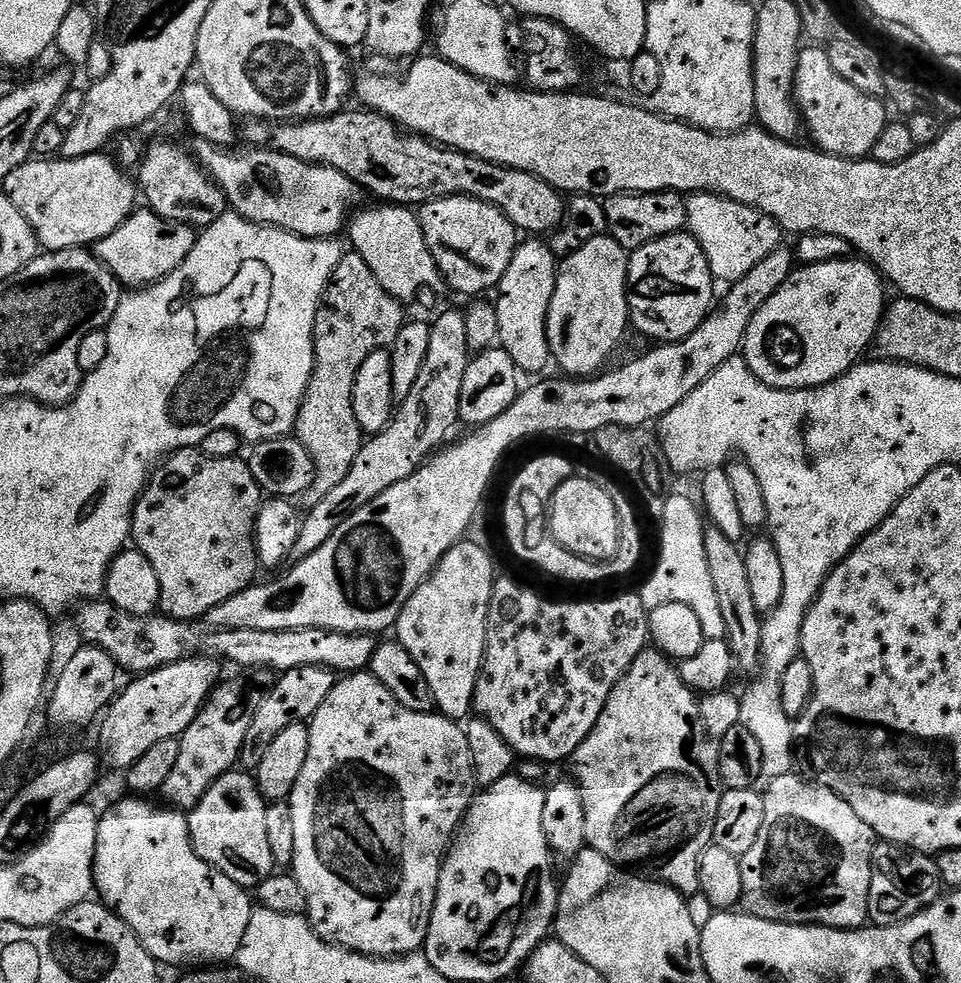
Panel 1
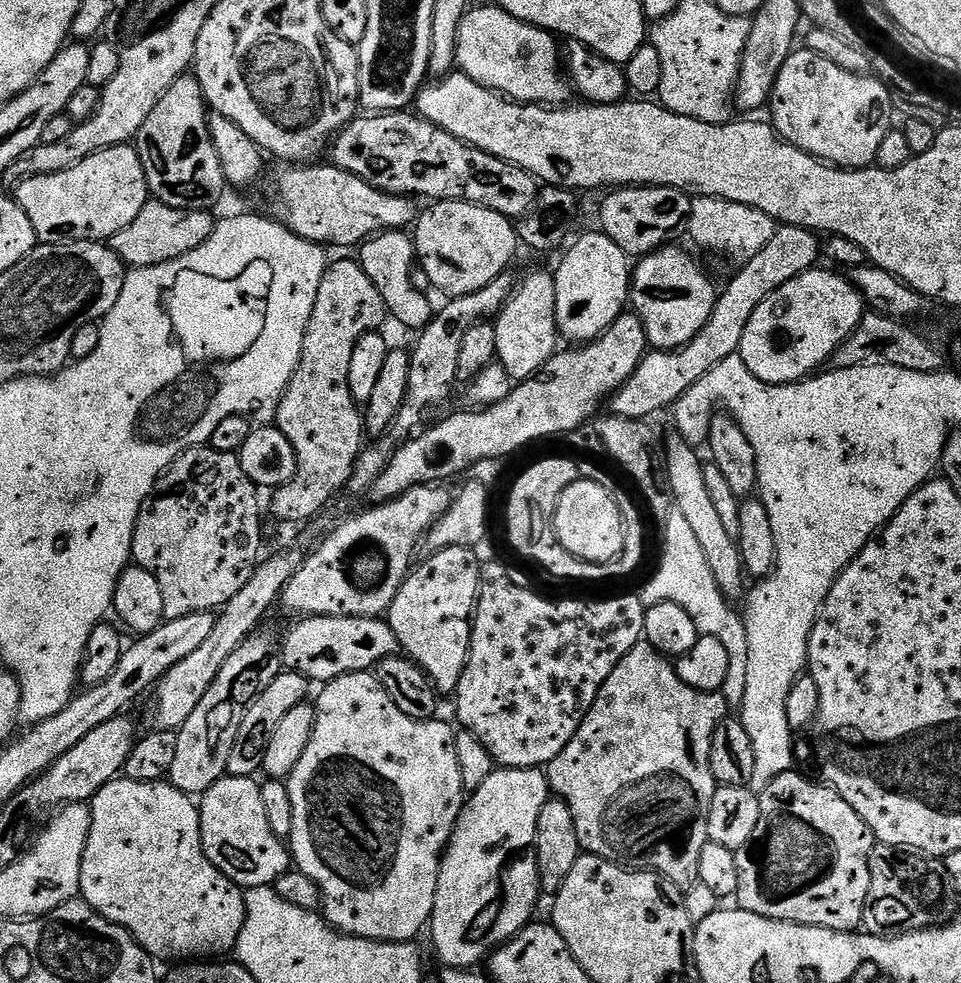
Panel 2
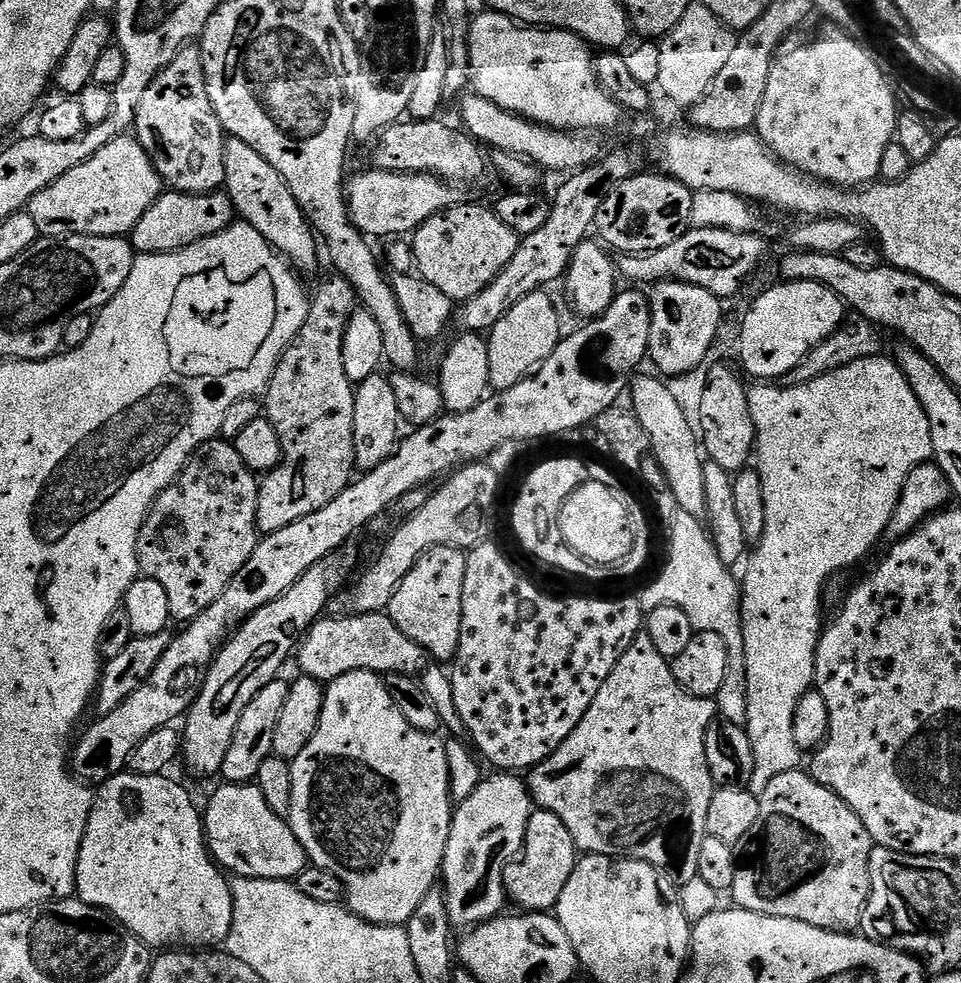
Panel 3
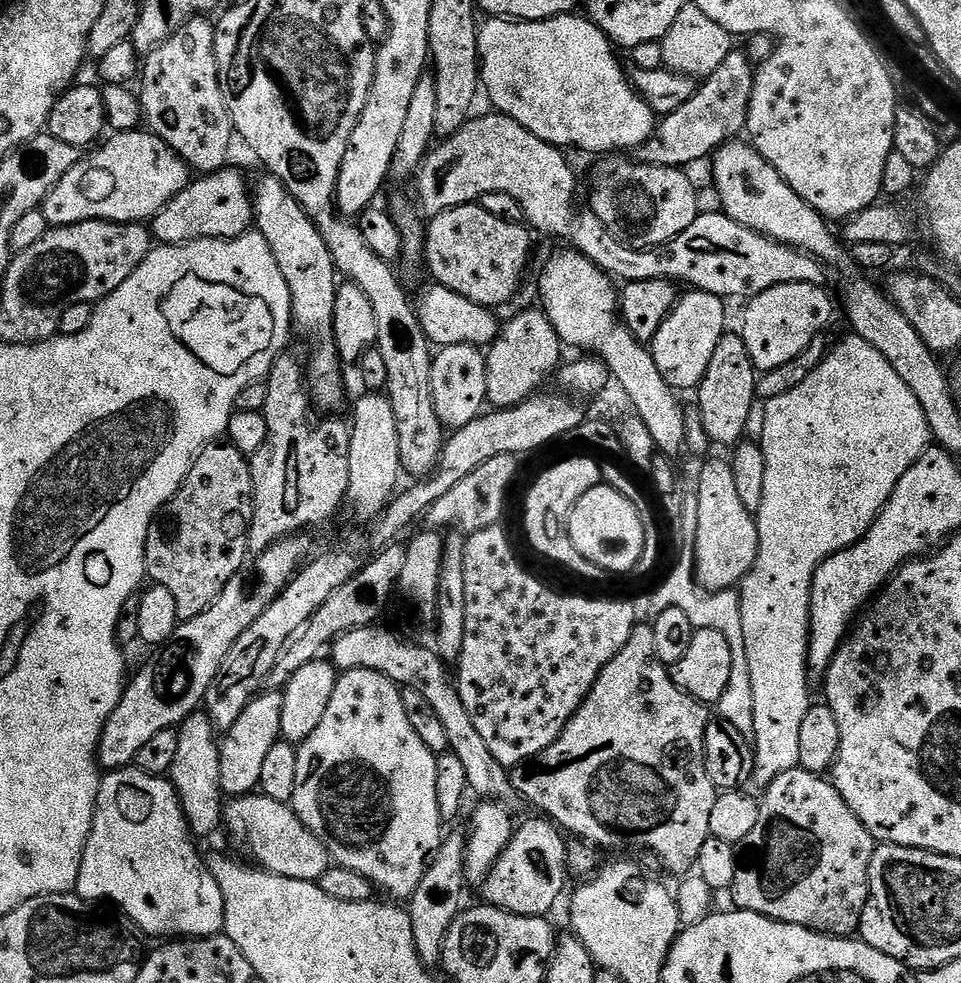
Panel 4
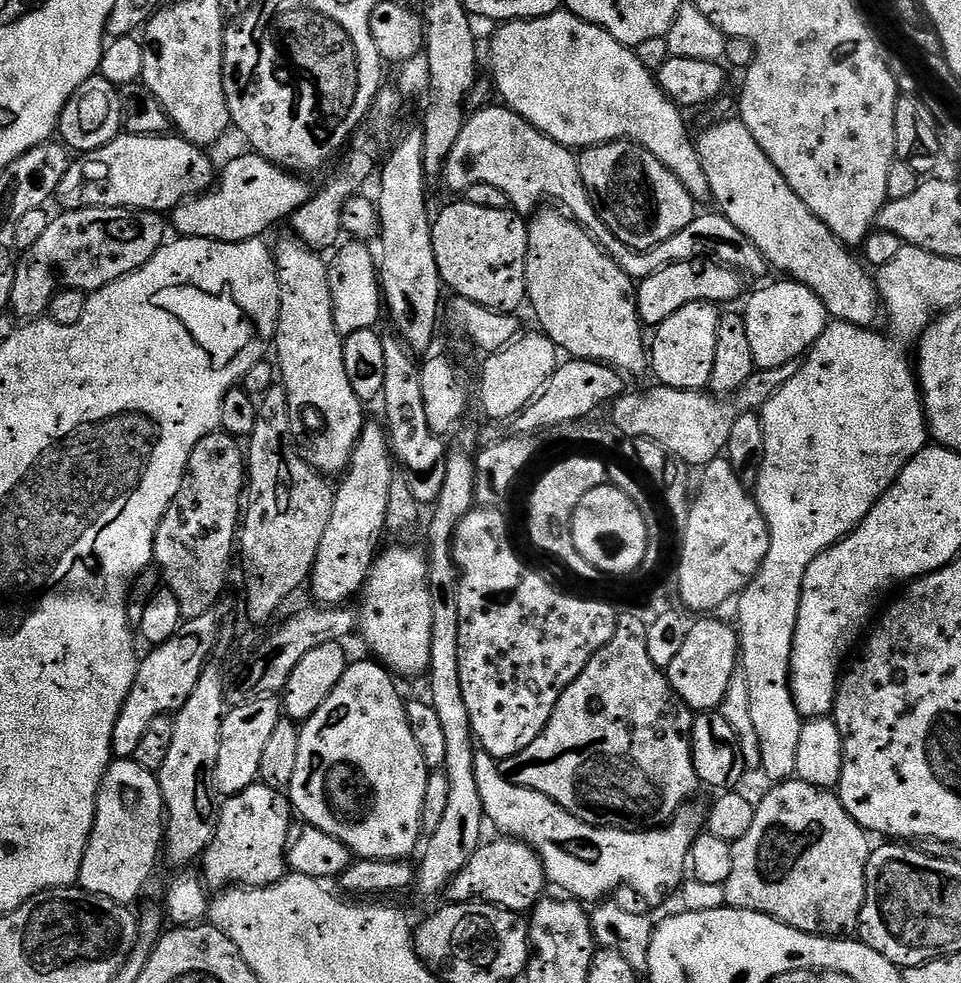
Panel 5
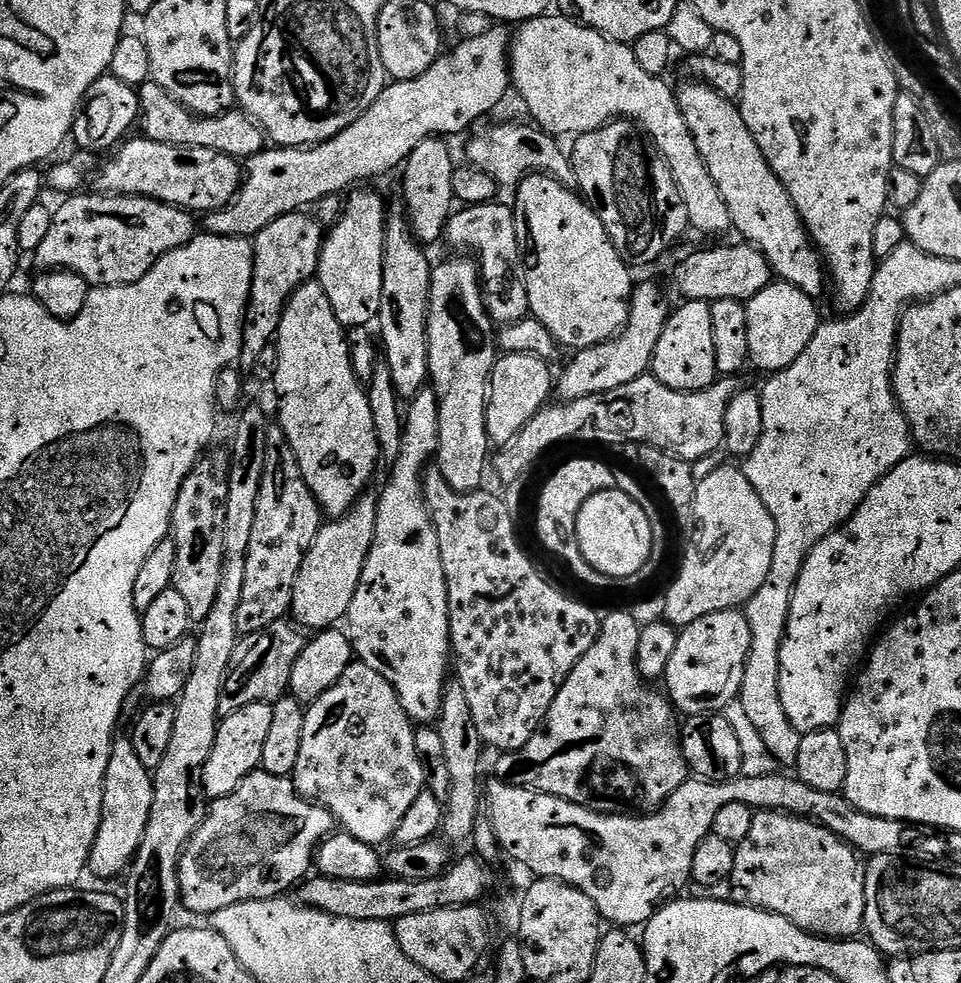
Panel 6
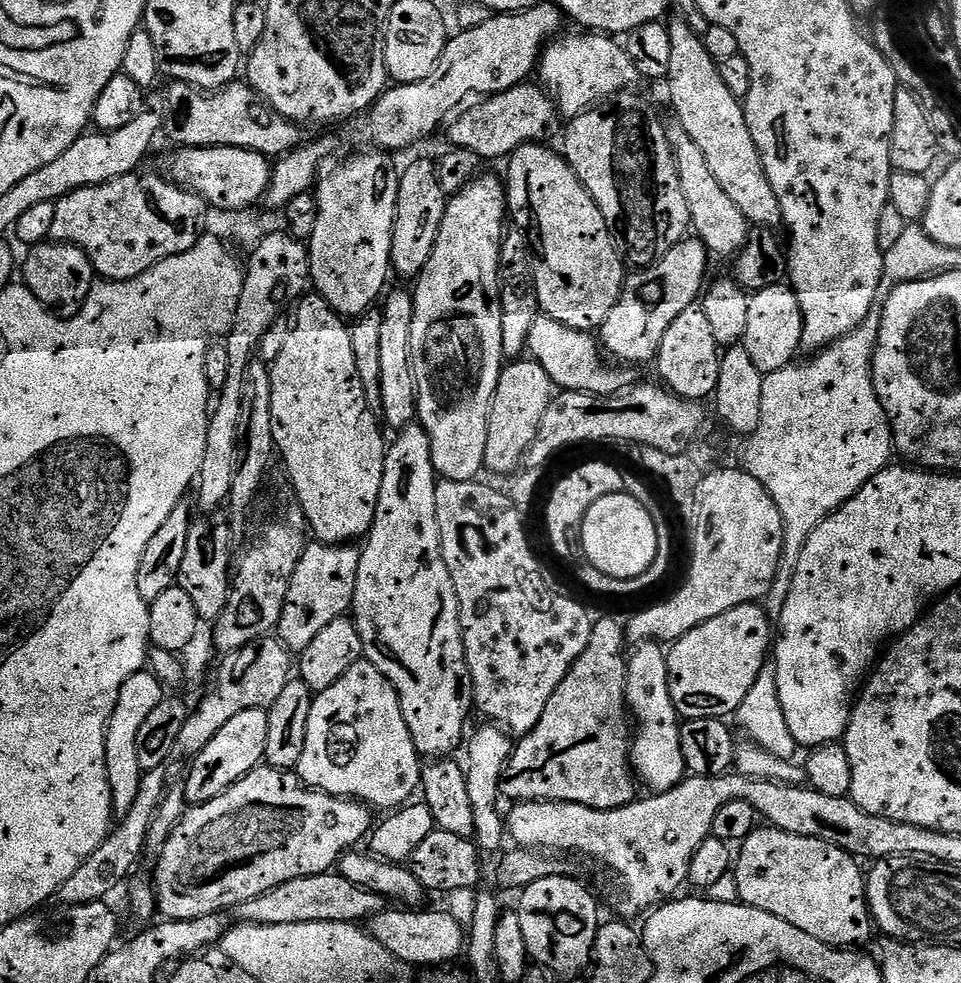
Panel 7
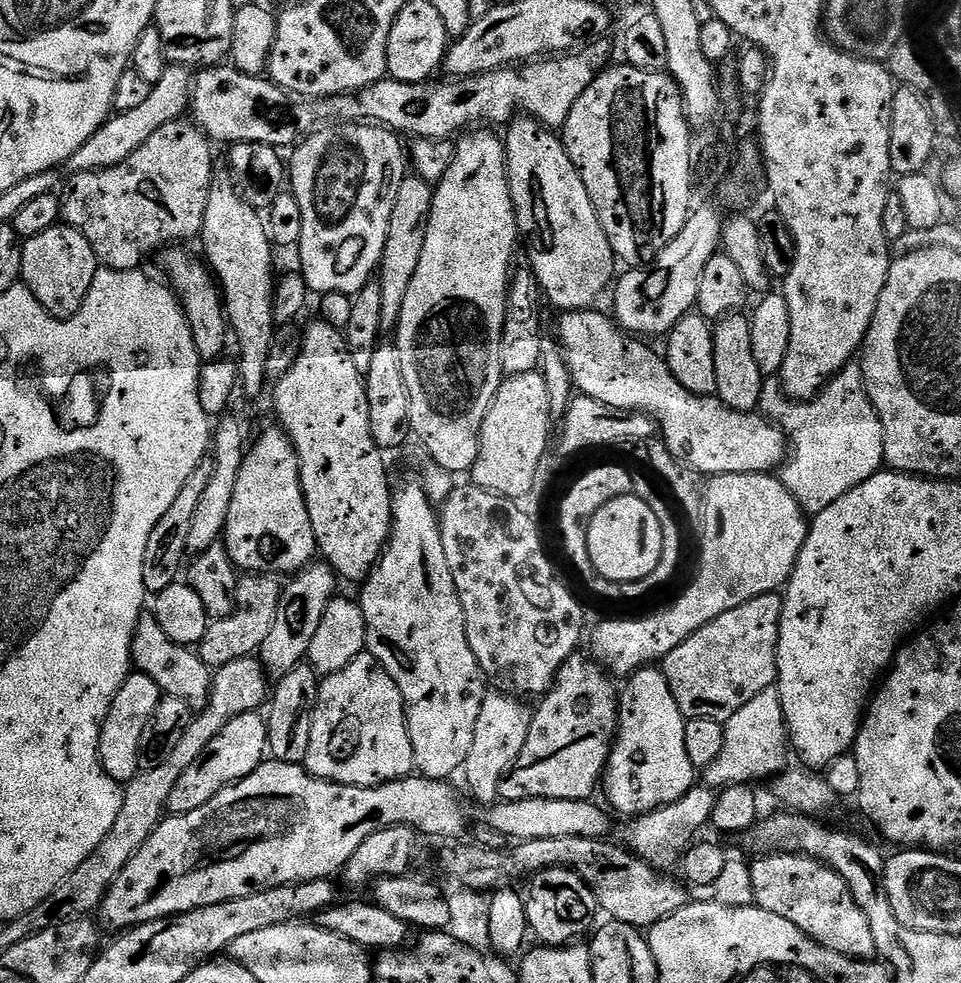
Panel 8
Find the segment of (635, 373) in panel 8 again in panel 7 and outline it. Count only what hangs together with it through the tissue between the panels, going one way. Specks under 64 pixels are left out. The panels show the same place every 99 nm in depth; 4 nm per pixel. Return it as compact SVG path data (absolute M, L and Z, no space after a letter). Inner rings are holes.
M543 314L536 317L530 330L527 355L540 363L542 370L550 374L553 385L565 392L588 392L592 396L613 396L637 383L633 369L628 366L616 366L606 359L597 337L591 332L579 332L554 318Z

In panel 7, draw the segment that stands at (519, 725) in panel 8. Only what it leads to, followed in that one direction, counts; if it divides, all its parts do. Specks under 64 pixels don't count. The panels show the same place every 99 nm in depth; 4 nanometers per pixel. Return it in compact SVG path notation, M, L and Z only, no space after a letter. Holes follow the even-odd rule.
M488 722L485 728L476 732L476 737L469 739L466 744L468 748L468 760L466 759L466 771L468 773L468 785L470 786L470 807L474 810L474 830L476 835L474 843L481 853L499 853L506 844L506 820L500 816L500 779L504 773L506 762L512 756L514 740L503 728Z

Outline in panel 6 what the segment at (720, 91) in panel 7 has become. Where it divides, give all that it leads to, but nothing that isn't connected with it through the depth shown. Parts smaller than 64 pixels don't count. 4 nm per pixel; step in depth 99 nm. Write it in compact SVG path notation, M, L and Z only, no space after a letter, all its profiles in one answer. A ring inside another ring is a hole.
M689 82L678 88L680 109L686 118L686 126L690 126L690 134L694 134L694 142L698 142L698 154L702 154L702 162L706 170L710 170L710 178L714 178L714 186L718 186L718 194L722 194L722 202L726 202L726 210L730 210L732 228L740 231L745 241L752 245L768 259L773 273L783 283L798 286L806 295L820 298L824 288L826 292L826 269L816 251L816 245L808 236L806 226L778 174L766 162L762 150L758 150L758 142L754 142L754 134L746 130L746 122L742 122L739 107L731 99L716 92L708 84Z

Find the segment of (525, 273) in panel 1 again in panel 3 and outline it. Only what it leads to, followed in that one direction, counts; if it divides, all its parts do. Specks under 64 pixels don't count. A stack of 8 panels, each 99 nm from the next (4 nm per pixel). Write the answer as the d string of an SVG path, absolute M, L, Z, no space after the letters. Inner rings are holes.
M547 291L526 294L518 306L513 306L487 333L488 353L490 354L490 385L497 392L518 386L526 377L531 376L541 364L550 358L552 351L560 345L560 312Z

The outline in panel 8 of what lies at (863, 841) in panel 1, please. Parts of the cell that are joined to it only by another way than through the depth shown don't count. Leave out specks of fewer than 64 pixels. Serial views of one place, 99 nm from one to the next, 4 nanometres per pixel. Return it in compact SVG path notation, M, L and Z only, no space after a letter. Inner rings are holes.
M794 852L764 854L751 861L749 874L755 907L794 922L811 940L851 960L877 959L874 934L870 922L866 922L866 914L854 902L844 879L821 860Z

